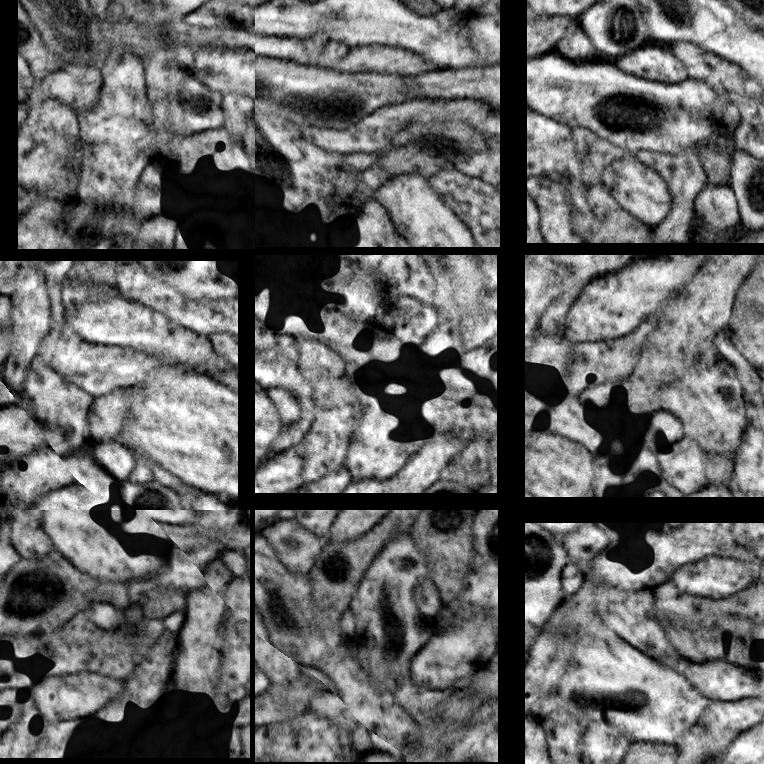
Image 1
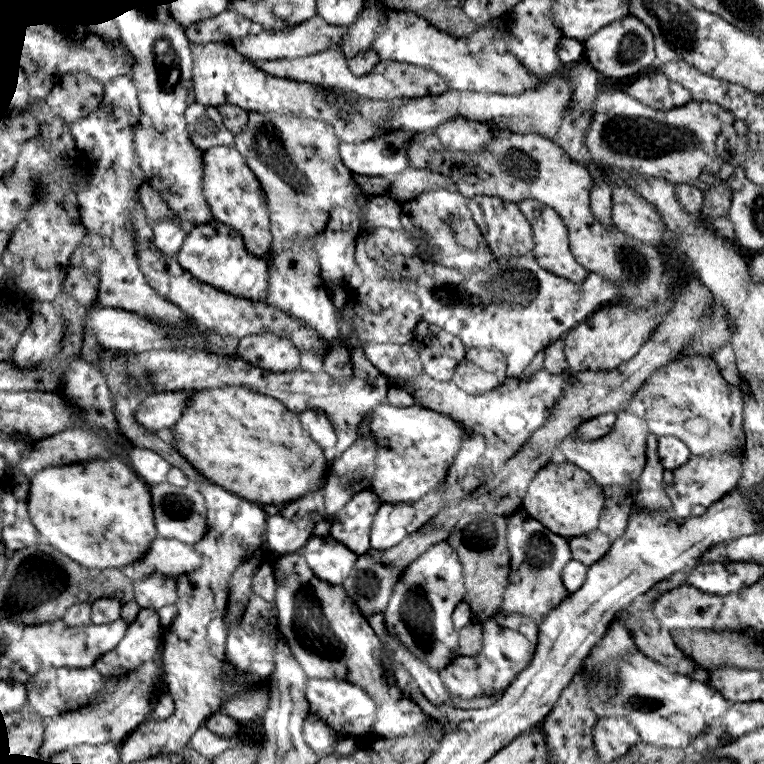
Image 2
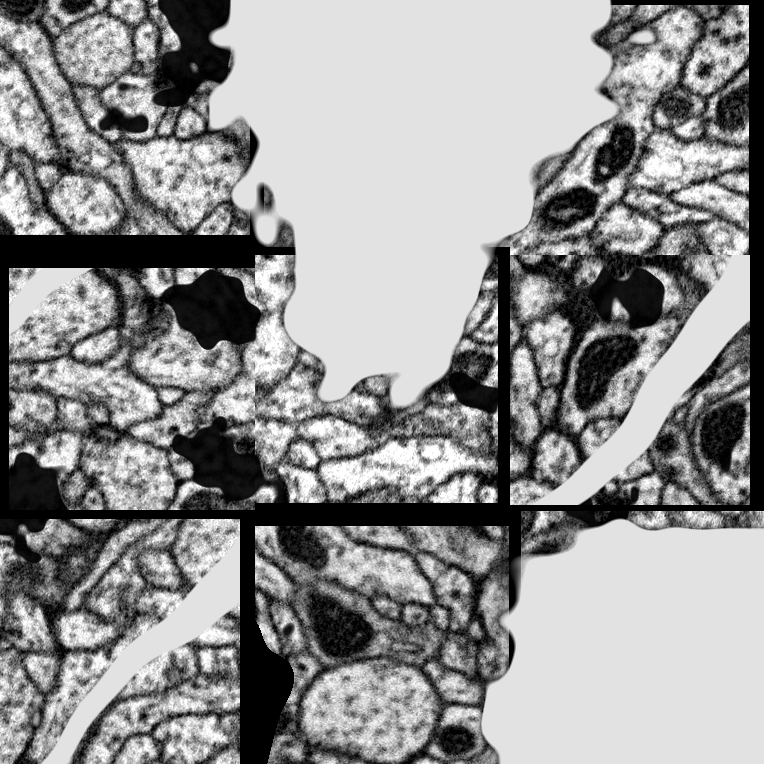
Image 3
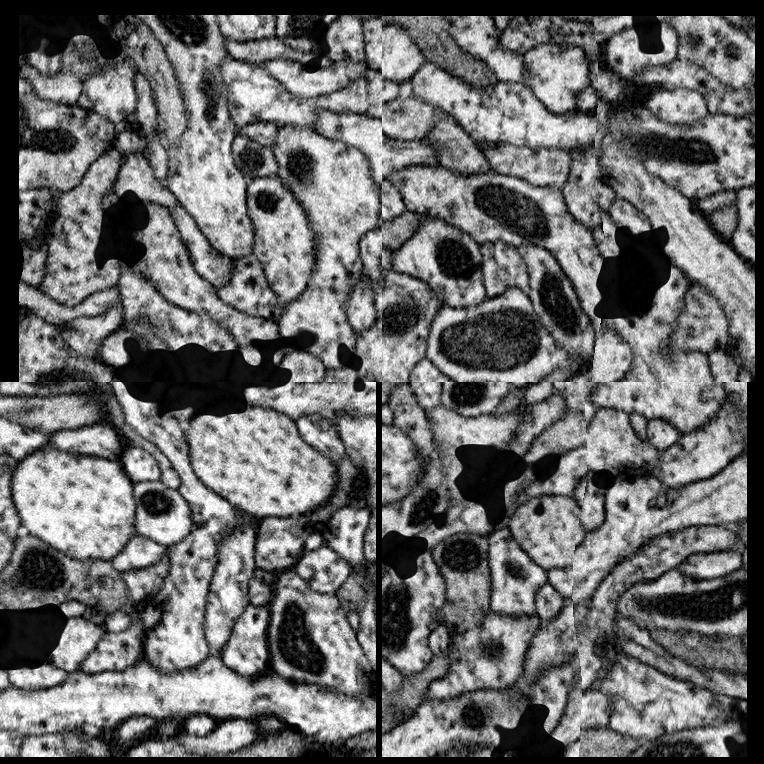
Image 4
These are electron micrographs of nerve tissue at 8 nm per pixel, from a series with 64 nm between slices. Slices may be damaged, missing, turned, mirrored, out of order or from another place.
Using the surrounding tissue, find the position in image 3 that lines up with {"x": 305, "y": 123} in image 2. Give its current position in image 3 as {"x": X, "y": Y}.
{"x": 255, "y": 373}

